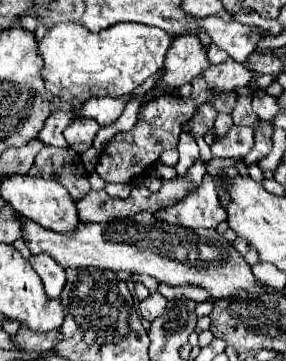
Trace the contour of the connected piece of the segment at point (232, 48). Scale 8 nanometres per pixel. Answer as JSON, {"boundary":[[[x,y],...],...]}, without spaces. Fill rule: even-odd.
{"boundary":[[[220,17],[198,19],[198,27],[196,27],[192,33],[196,33],[200,27],[208,31],[212,43],[216,43],[216,45],[218,45],[220,49],[224,49],[234,61],[240,61],[240,63],[244,63],[246,57],[248,57],[250,53],[254,53],[256,47],[258,47],[258,43],[264,39],[262,31],[260,31],[258,27],[254,27],[254,25],[244,25],[244,23],[238,23],[238,21],[224,21],[224,19],[220,19]]]}

